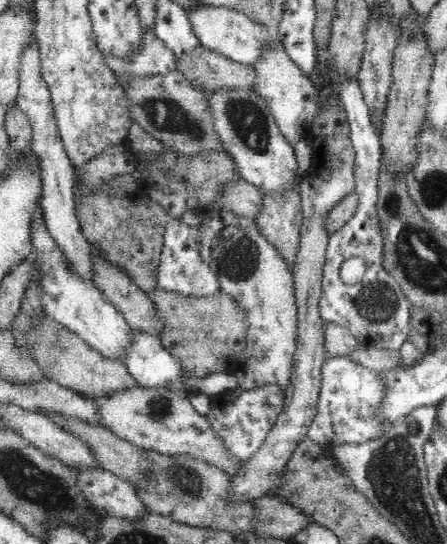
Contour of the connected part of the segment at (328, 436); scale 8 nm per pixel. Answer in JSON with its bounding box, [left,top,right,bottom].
[308,357,393,447]

